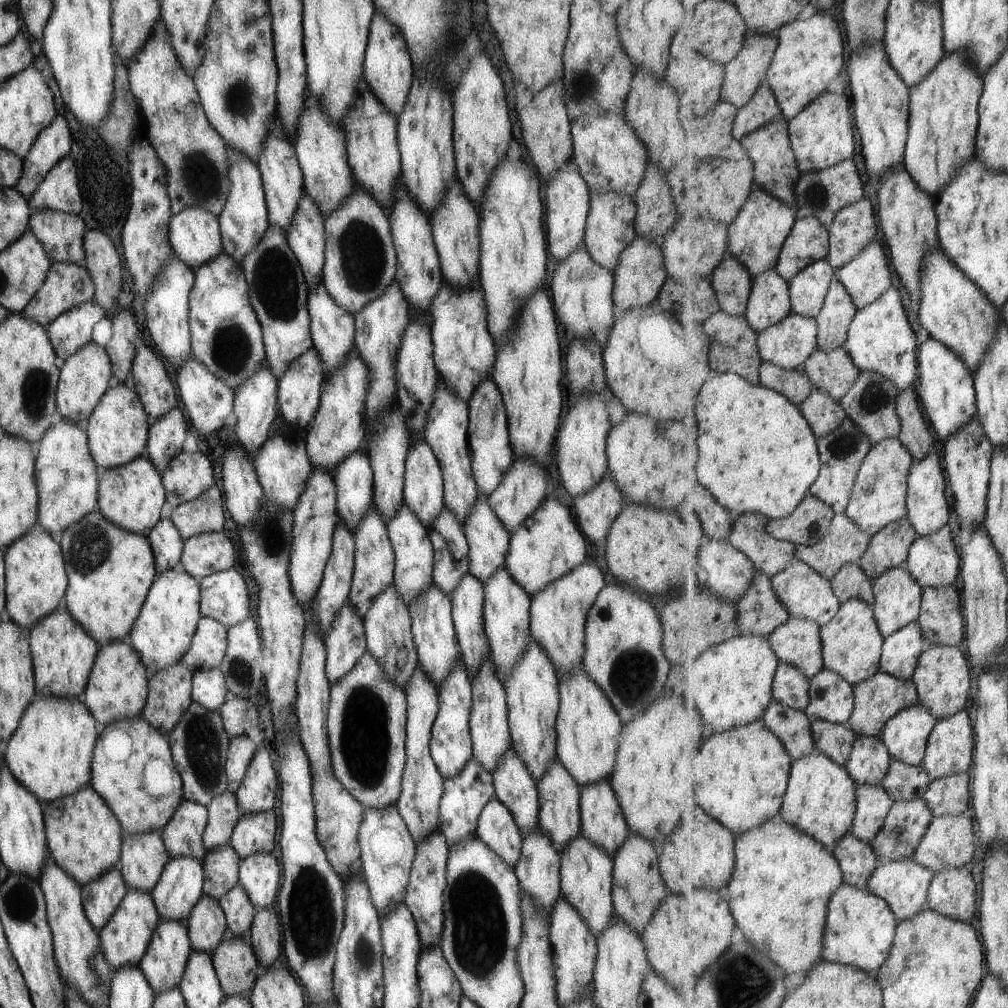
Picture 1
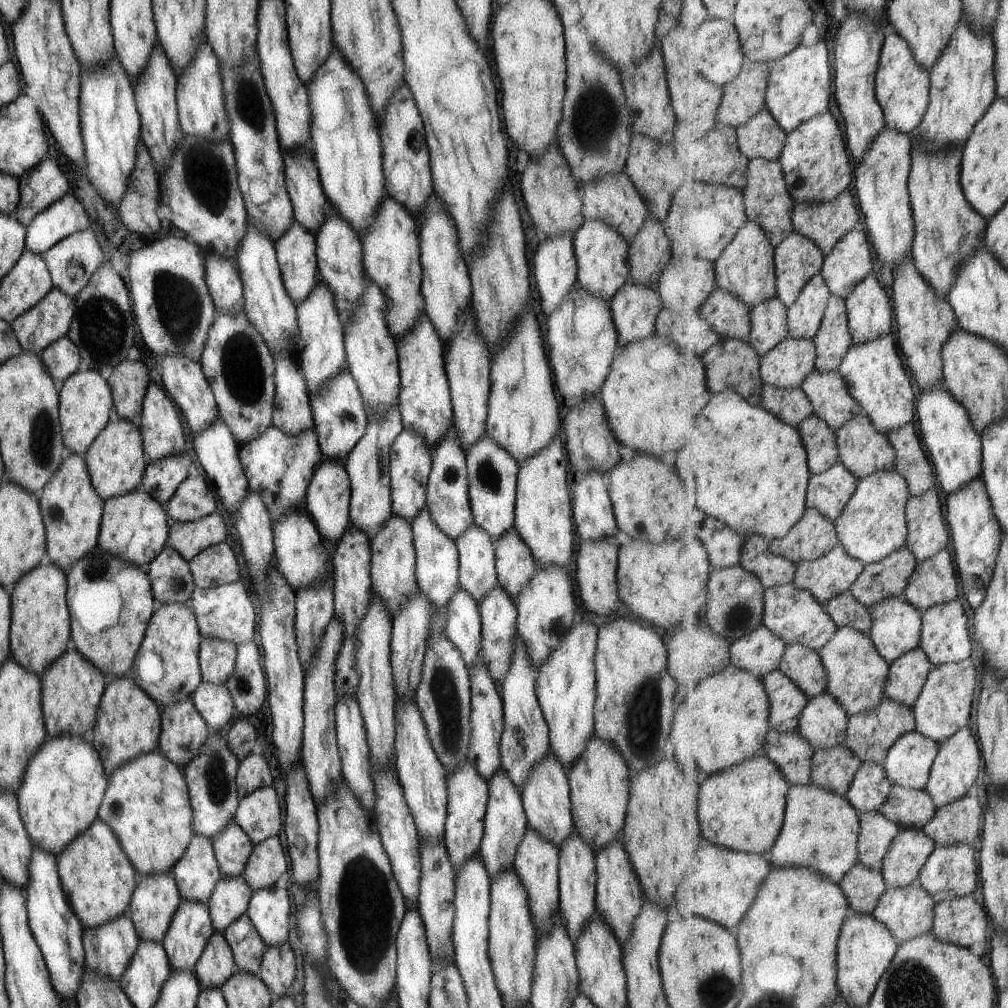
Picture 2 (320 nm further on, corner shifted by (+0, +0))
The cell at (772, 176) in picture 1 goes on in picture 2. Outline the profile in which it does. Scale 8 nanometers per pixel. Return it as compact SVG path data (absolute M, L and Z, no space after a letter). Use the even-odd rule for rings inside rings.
M762 158L750 160L748 185L743 193L749 220L760 224L775 248L790 234L794 233L792 215L795 200L790 193L790 188L786 181L786 173L783 172L780 161L771 162Z

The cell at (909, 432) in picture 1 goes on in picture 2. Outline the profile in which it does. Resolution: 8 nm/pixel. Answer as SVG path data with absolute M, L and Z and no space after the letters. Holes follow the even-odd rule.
M915 423L908 424L889 432L888 437L897 452L896 469L907 479L910 496L920 497L935 486L935 476L915 427Z

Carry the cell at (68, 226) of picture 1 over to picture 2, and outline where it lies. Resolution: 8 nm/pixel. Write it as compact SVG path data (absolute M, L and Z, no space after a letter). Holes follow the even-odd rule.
M89 227L82 231L75 231L73 234L62 238L41 256L46 262L53 287L73 298L88 283L95 269L106 259Z

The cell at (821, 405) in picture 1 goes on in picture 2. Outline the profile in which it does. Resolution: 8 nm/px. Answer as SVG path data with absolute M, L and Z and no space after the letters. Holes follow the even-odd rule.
M813 414L797 428L806 445L811 476L824 473L839 463L837 432Z

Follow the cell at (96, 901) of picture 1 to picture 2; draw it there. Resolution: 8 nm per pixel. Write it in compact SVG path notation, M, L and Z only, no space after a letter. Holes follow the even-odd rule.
M127 912L94 929L82 929L82 947L84 950L84 967L94 970L95 974L106 976L118 982L125 968L130 963L132 954L139 942L132 920Z

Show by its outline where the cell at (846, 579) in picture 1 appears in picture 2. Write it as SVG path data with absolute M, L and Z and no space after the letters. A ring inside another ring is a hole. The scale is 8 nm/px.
M851 591L831 599L824 608L839 627L850 626L870 636L873 628L873 614L867 605L855 598Z

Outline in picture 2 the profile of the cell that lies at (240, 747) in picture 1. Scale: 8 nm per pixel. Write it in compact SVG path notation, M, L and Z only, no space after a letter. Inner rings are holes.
M250 752L243 760L238 761L235 784L239 799L262 786L271 785L269 766L263 755Z

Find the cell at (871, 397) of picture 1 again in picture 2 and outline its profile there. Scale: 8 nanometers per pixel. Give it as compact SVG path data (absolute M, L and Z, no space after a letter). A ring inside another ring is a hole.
M865 414L856 416L837 432L839 462L843 463L856 477L865 479L876 472L895 470L897 452L888 434L880 433L873 421Z

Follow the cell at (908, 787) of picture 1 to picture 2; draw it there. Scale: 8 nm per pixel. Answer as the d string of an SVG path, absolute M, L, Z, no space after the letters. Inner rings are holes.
M894 785L881 812L902 828L923 831L934 818L937 808L927 791Z

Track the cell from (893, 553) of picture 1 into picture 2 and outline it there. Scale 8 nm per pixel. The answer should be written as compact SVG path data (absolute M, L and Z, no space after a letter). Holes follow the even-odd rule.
M909 547L900 548L881 562L866 565L850 591L869 608L890 597L901 598L918 570L918 563Z

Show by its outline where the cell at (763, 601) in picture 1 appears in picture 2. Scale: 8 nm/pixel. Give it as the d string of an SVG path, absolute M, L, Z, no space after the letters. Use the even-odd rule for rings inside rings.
M763 626L758 631L734 641L730 648L733 666L762 679L779 669L786 655L787 642Z

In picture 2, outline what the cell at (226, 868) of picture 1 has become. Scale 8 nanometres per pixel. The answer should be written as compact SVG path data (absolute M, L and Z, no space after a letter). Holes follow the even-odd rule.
M242 875L222 876L216 881L206 902L212 929L222 932L228 924L245 913L252 891Z

